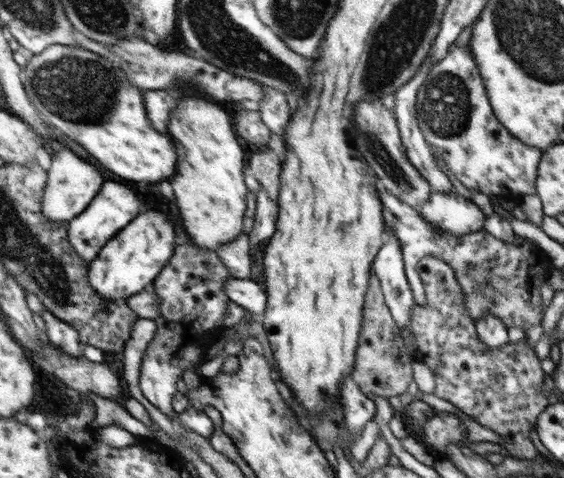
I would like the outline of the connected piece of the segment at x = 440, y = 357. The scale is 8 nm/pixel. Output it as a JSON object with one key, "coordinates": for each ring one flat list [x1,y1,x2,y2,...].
{"coordinates":[[431,255,423,257,417,263,417,270,424,284,427,301,425,308,416,309,410,331,417,343,416,358,425,363,434,375,433,394,460,408,460,411,486,427,490,433,498,434,502,438,501,445,511,457,520,457,520,459,538,457,538,449,534,447,530,433,532,429,536,429,536,419,540,419,541,413,548,408,548,399,542,395,544,373,540,369,540,359,536,357,535,351,530,351,526,347,525,340,515,344,507,342,502,347,493,348,478,338,476,323,464,305,464,294,456,280,456,271,444,260]]}

